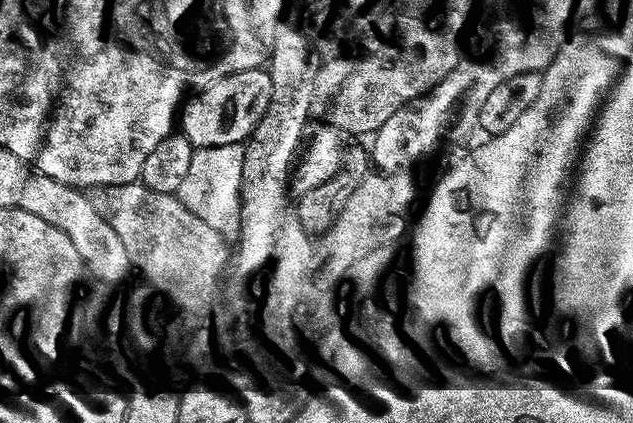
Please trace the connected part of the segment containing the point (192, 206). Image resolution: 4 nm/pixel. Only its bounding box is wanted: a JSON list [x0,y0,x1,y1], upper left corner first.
[181,144,248,238]

